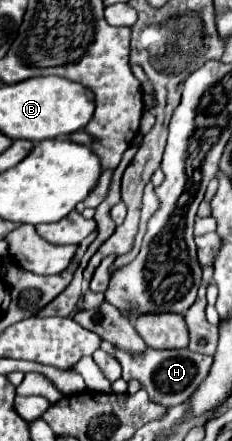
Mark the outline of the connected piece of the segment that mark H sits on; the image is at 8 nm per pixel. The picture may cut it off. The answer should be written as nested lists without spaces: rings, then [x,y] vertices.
[[[103,342],[100,348],[115,356],[123,366],[123,380],[139,380],[151,400],[163,406],[177,406],[183,404],[191,396],[191,388],[197,388],[199,382],[207,376],[207,356],[199,352],[189,352],[187,348],[181,350],[155,350],[147,348],[145,352],[131,354],[127,350],[117,350],[111,342]]]

